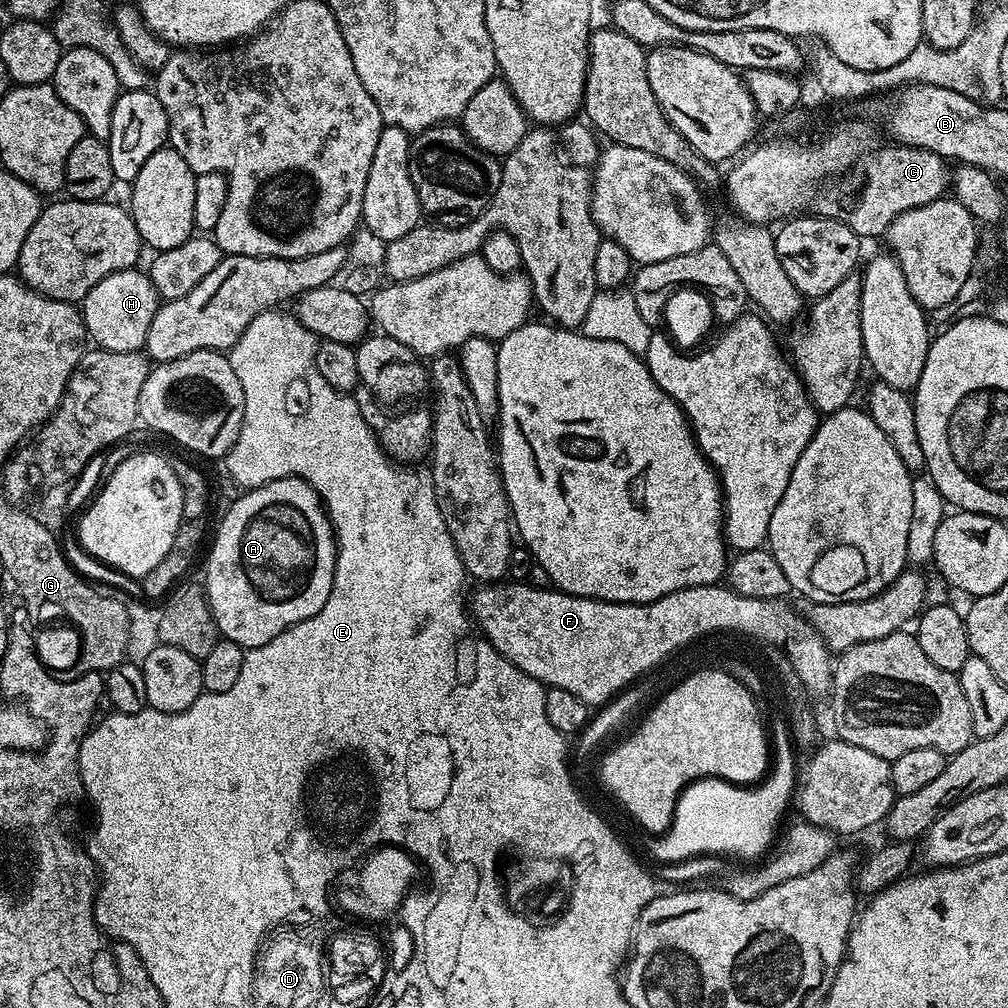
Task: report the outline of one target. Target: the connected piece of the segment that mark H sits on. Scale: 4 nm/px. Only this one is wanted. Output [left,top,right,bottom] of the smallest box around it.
[84,267,161,352]

